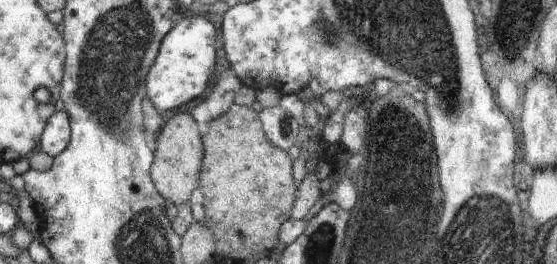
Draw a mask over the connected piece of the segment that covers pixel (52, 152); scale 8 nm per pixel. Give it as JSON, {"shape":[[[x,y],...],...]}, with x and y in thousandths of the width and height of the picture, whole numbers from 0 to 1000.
{"shape":[[[115,420],[99,424],[86,443],[68,564],[97,598],[106,587],[126,538],[126,458]]]}

